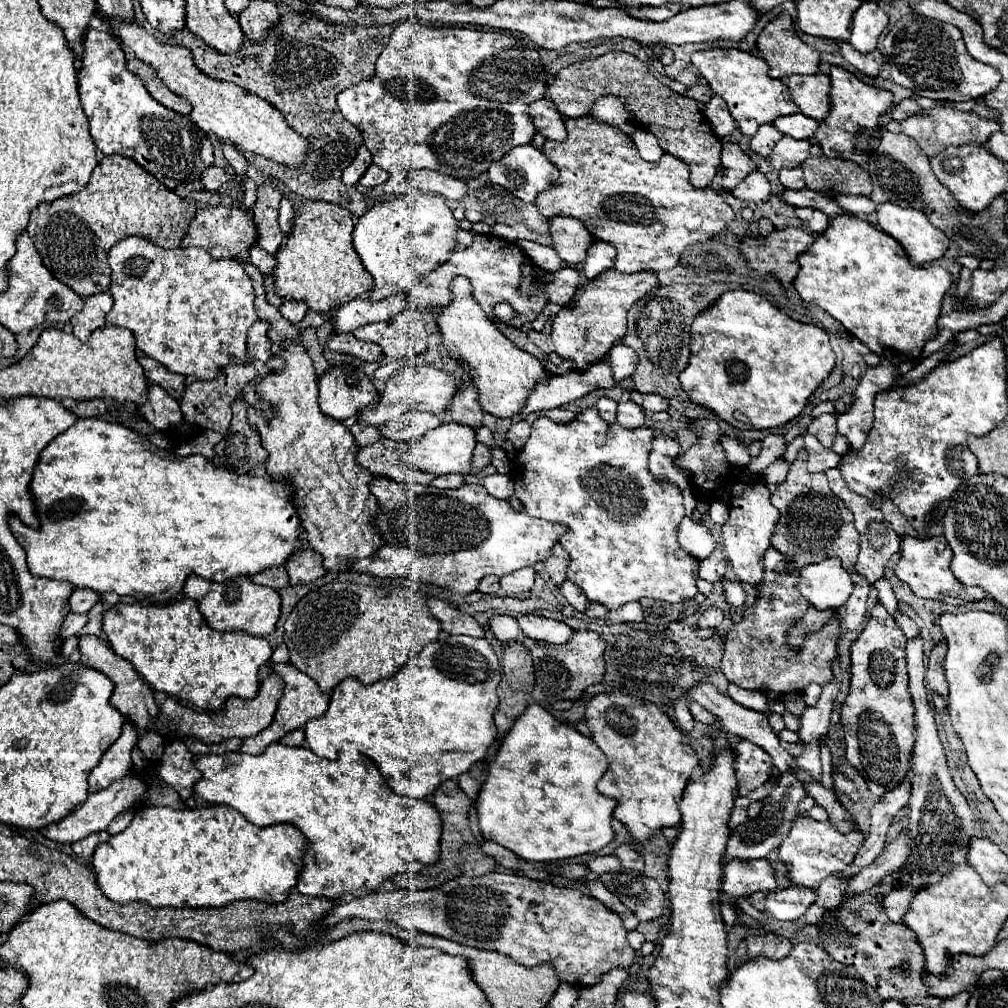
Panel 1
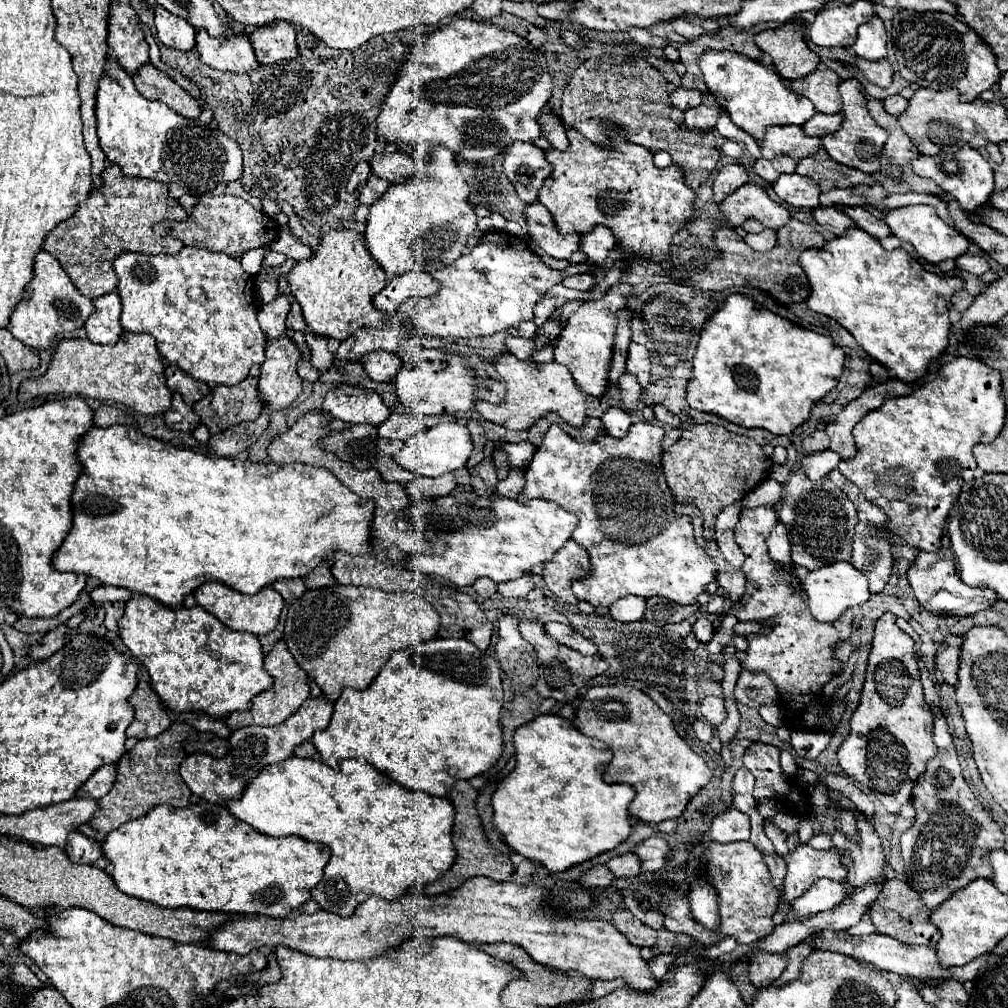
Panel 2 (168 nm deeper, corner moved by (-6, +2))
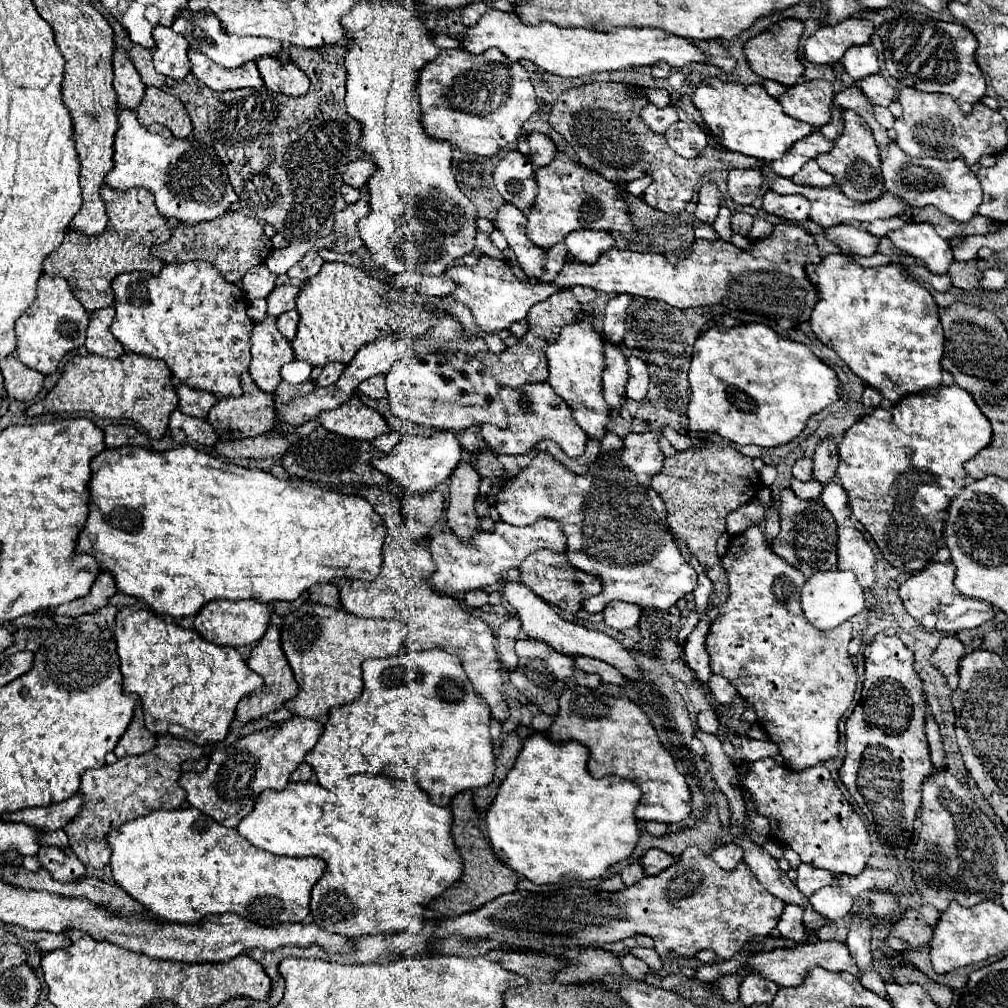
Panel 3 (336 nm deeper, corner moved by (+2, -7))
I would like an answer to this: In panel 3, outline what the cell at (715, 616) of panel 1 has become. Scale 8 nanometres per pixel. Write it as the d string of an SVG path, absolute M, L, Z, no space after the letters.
M701 620L699 626L689 634L687 642L685 642L685 658L687 664L697 672L699 680L703 684L707 684L711 668L709 668L709 652L705 650L705 638L709 634L709 622Z

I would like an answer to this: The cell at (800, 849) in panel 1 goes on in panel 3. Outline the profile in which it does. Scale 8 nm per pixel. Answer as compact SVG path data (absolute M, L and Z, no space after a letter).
M785 904L777 928L779 928L783 938L791 938L791 940L795 940L799 944L807 942L807 932L805 932L805 926L803 926L803 910L801 910L801 906Z

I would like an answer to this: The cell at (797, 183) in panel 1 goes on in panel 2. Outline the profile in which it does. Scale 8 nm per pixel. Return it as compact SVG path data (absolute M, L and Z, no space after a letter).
M797 173L781 175L775 181L773 191L781 201L789 203L791 207L797 207L797 209L817 209L819 207L821 189L809 177L801 177Z

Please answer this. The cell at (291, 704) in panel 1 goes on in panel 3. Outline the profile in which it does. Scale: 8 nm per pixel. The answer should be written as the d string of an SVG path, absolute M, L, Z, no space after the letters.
M293 716L285 722L275 722L269 728L259 732L251 732L243 738L237 738L227 748L219 748L211 754L209 766L203 774L185 772L179 782L187 792L187 800L215 822L235 828L243 816L253 808L255 798L267 790L283 790L289 782L291 772L305 760L305 754L317 744L323 734L323 724L317 720L305 720L301 716Z

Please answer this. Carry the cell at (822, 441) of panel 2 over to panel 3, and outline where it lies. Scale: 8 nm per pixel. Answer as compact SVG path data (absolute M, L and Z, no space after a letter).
M799 458L793 464L793 476L799 478L799 480L809 480L811 470L813 470L813 458Z

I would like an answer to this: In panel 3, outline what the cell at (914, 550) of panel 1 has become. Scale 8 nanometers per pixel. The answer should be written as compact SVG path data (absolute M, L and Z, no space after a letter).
M933 562L933 564L925 566L919 574L913 574L911 578L907 578L899 588L899 596L901 596L907 612L919 624L923 624L925 630L929 630L929 632L955 634L957 630L977 628L995 616L991 604L959 594L953 586L953 580L951 580L953 574L955 574L955 566L951 562L947 562L947 564Z

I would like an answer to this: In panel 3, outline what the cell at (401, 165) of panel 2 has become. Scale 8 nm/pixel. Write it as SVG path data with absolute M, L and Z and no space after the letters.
M355 160L347 166L343 180L347 184L351 184L353 188L363 188L367 186L367 180L375 174L375 166L371 160Z

